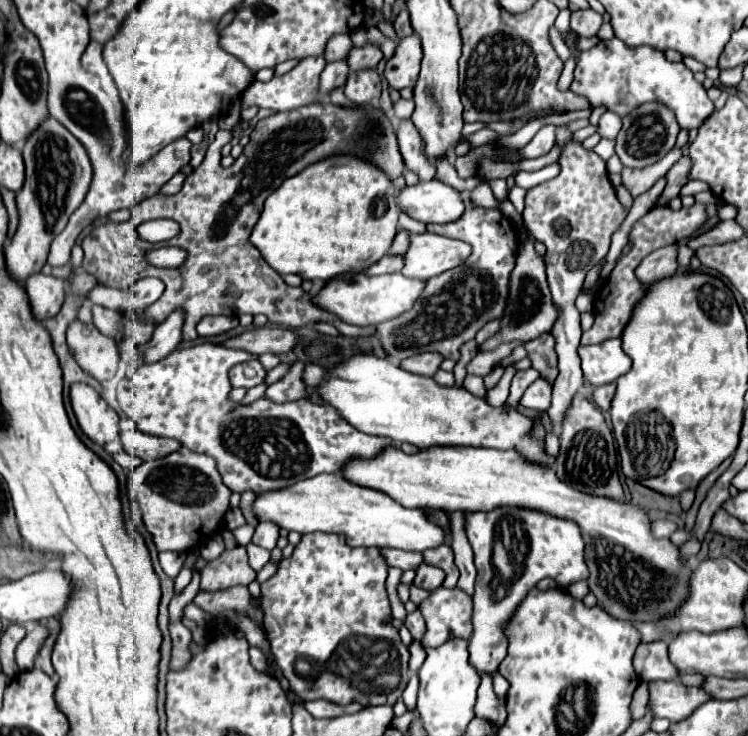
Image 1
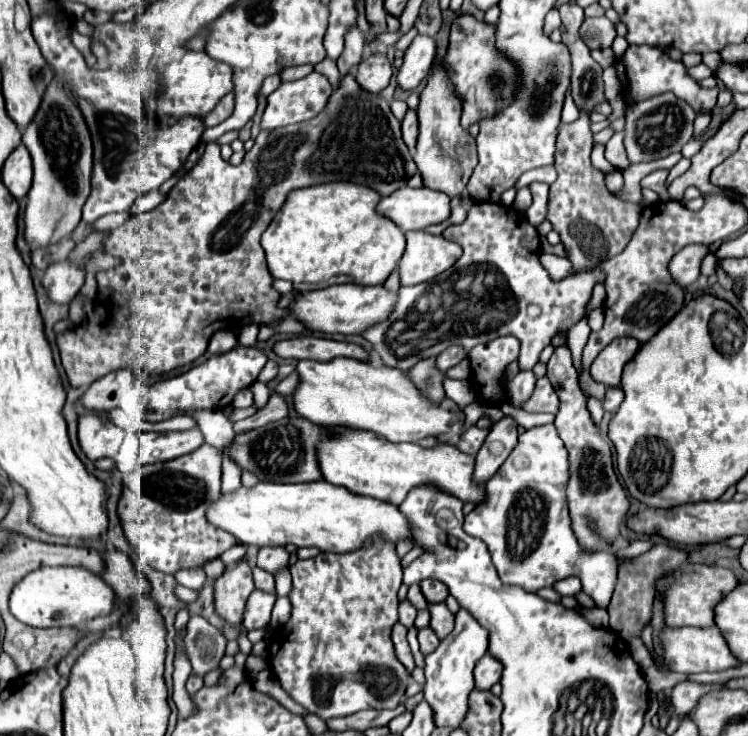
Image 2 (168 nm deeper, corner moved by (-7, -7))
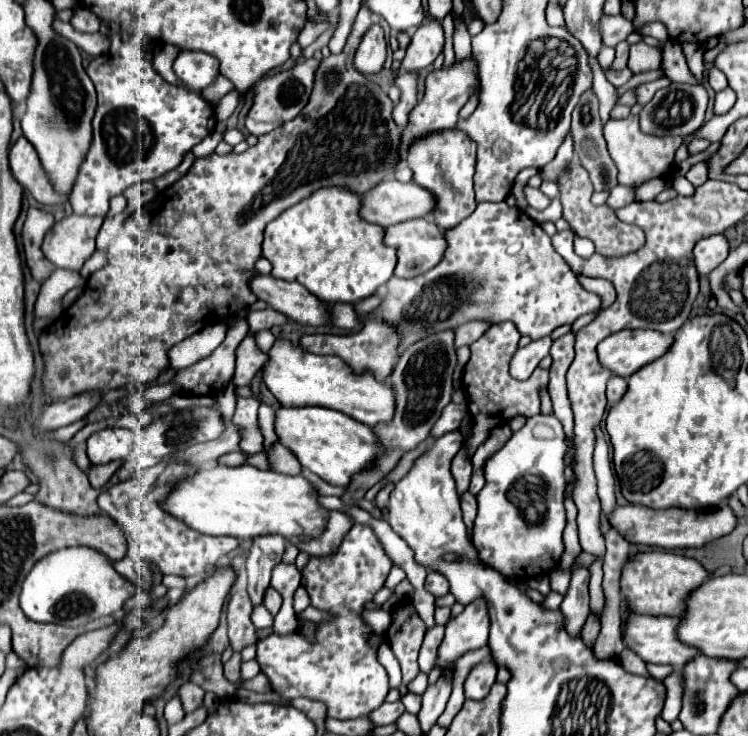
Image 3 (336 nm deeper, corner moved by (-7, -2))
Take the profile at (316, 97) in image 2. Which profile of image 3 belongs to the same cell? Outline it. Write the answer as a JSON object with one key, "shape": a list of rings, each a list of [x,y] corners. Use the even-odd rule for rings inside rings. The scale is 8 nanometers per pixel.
{"shape":[[[316,58],[302,60],[284,72],[278,72],[270,78],[260,80],[256,86],[256,94],[254,94],[254,106],[246,116],[248,132],[254,136],[262,136],[262,134],[268,134],[274,128],[278,128],[282,122],[294,120],[310,100],[318,64],[320,64],[320,60],[316,60]]]}

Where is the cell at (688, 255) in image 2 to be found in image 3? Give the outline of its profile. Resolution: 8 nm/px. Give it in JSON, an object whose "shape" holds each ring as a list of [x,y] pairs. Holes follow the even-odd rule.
{"shape":[[[714,234],[696,242],[694,250],[694,264],[700,276],[708,276],[718,264],[722,264],[728,256],[728,242],[722,234]]]}

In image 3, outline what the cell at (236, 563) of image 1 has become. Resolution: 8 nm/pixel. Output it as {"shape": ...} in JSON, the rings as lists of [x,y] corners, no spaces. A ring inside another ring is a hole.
{"shape":[[[240,590],[228,602],[228,638],[234,652],[240,652],[248,644],[256,644],[256,628],[250,622],[252,602],[246,590]]]}

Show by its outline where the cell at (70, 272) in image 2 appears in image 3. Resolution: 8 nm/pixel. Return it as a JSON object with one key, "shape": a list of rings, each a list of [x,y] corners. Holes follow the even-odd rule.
{"shape":[[[66,216],[64,220],[56,222],[52,232],[48,232],[48,236],[44,238],[42,252],[58,268],[78,272],[94,254],[100,226],[100,216]]]}

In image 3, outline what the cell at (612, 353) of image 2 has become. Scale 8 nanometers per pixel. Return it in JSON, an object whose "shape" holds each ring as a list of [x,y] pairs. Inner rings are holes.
{"shape":[[[620,330],[598,344],[598,360],[612,374],[628,378],[638,368],[660,358],[662,352],[668,352],[672,340],[672,334],[660,334],[650,330]]]}

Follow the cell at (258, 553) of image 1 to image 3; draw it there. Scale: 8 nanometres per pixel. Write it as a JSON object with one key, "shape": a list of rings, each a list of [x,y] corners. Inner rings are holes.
{"shape":[[[268,586],[266,592],[264,592],[264,606],[268,608],[268,612],[270,612],[272,616],[276,616],[276,612],[278,612],[280,606],[282,606],[282,596],[280,596],[272,586]]]}

